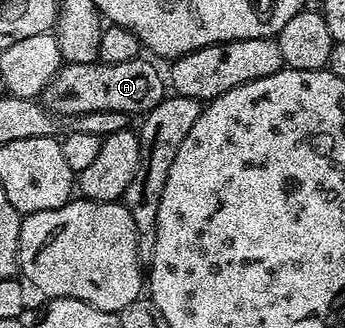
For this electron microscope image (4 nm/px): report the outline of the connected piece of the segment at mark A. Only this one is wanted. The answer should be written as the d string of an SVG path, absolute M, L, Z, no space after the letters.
M145 56L128 59L128 63L112 63L104 65L95 63L88 65L80 63L63 64L58 74L50 81L50 89L67 89L67 114L81 115L96 111L116 111L127 115L145 115L152 107L156 107L167 96L168 85L164 80L164 73L153 65L153 60L145 61Z

